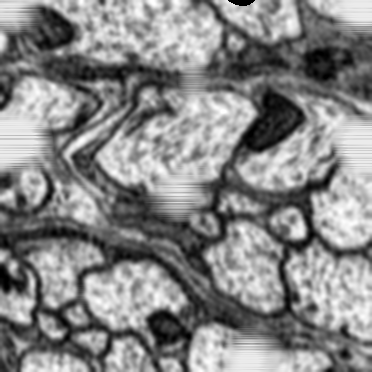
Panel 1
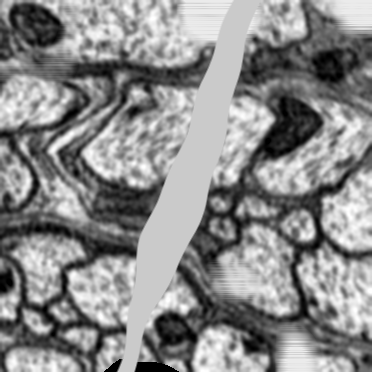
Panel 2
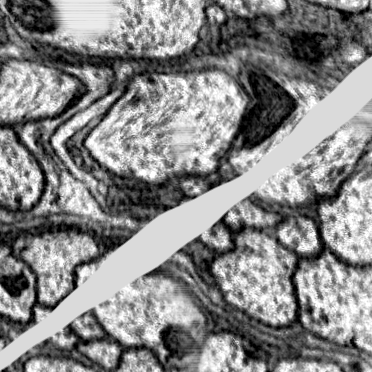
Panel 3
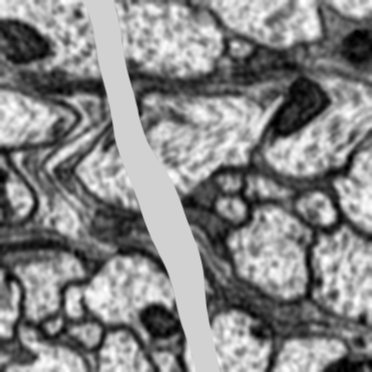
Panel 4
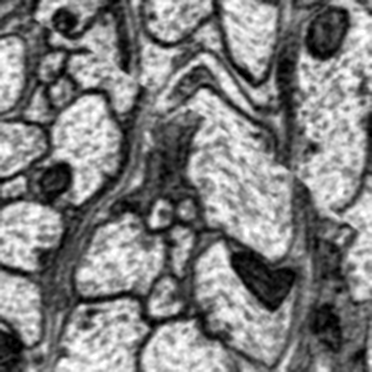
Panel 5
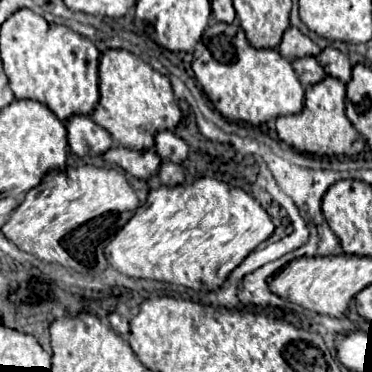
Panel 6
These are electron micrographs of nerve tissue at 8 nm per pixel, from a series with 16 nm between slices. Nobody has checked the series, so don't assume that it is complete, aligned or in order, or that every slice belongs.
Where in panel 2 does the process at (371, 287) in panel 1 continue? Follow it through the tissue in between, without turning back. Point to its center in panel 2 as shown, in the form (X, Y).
(354, 296)

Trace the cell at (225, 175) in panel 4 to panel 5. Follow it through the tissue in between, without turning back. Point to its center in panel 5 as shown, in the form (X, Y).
(186, 210)

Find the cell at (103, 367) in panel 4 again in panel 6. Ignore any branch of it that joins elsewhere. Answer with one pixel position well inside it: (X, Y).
(262, 0)

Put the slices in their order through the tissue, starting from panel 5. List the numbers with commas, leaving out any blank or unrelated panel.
5, 6, 3, 2, 1, 4

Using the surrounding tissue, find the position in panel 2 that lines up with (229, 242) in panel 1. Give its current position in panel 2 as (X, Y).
(243, 246)

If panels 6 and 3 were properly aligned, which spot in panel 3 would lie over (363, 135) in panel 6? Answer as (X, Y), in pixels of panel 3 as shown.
(15, 257)

